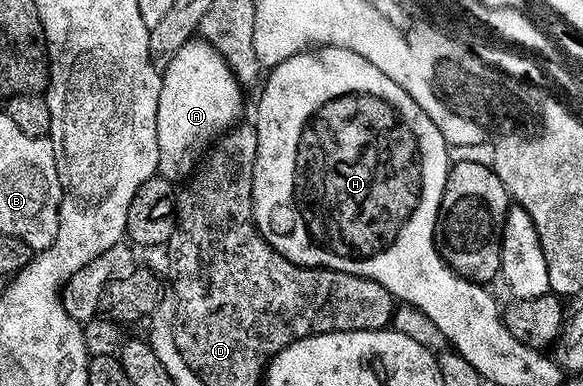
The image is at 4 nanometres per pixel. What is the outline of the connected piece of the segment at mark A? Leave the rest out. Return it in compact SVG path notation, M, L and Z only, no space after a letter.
M206 41L185 44L162 76L159 175L179 185L190 180L216 142L242 120L244 88L227 58Z

